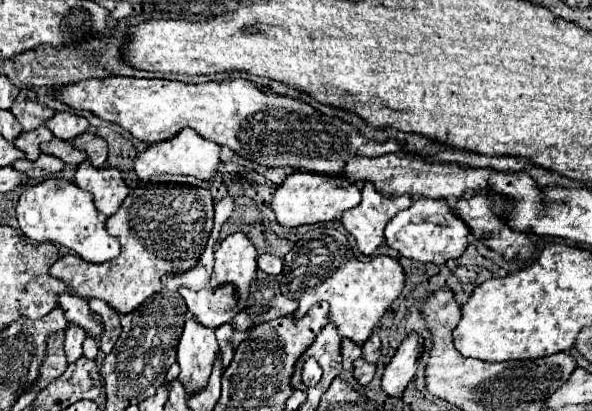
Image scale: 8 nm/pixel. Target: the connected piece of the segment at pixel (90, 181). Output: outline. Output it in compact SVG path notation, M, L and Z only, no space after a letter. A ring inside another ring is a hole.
M83 161L75 169L73 183L85 191L89 191L95 199L95 207L111 217L123 203L123 199L129 193L129 187L121 179L121 171L113 167L93 167L89 161Z

